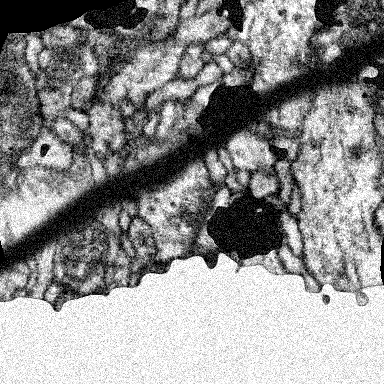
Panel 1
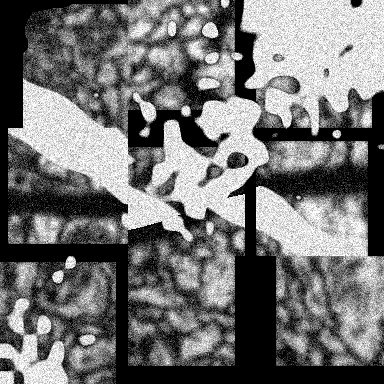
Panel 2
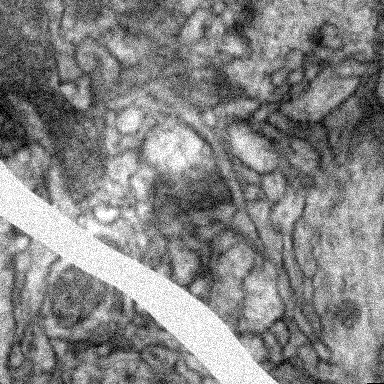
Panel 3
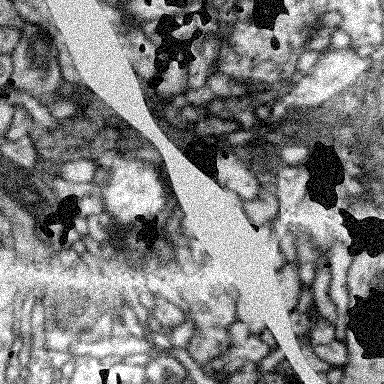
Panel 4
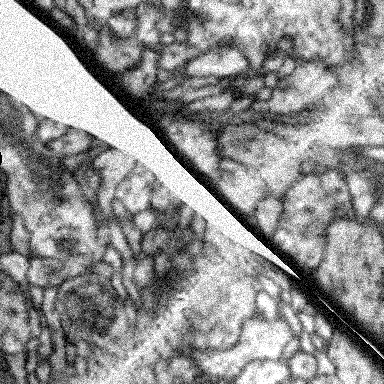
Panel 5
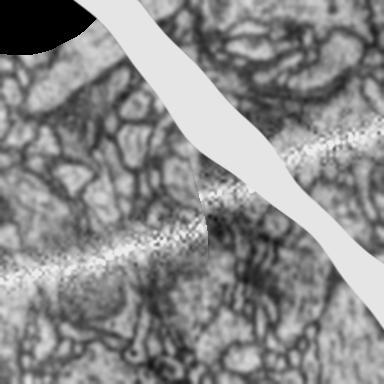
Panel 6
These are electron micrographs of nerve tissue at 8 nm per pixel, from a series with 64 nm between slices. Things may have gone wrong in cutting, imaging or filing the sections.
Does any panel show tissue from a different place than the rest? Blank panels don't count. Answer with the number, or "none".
none

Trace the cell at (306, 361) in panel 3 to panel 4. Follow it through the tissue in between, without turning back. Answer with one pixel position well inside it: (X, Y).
(324, 333)

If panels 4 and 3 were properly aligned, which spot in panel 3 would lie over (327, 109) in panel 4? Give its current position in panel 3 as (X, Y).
(335, 115)

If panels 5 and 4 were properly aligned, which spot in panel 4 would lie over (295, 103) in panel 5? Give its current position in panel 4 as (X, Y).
(324, 87)

